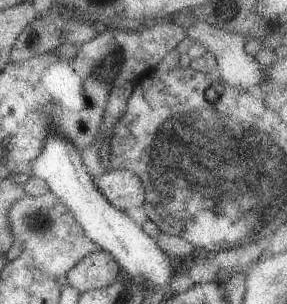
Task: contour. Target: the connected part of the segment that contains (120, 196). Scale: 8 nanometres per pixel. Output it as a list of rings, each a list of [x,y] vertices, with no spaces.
[[[111,169],[101,176],[93,176],[93,184],[103,194],[103,198],[117,210],[128,213],[139,213],[142,205],[144,204],[144,190],[139,182],[139,178],[135,174],[123,169]]]

